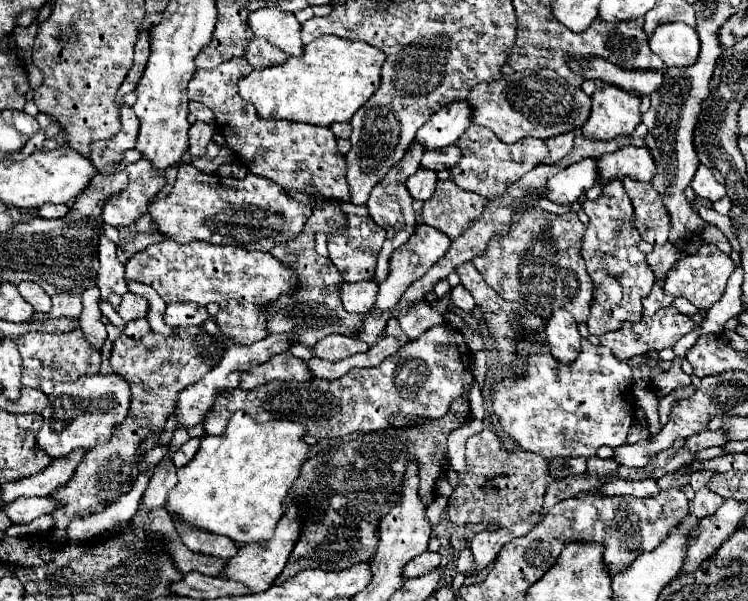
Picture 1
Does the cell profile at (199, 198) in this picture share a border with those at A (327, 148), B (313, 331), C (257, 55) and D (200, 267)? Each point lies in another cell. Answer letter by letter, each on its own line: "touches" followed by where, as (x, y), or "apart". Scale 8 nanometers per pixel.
A: touches (269, 179)
B: touches (287, 240)
C: apart
D: touches (215, 243)

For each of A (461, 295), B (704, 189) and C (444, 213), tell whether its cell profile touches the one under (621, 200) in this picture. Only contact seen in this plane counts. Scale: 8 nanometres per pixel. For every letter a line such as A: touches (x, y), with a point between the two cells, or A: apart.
A: apart
B: apart
C: apart

